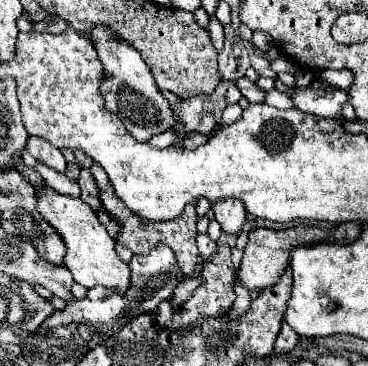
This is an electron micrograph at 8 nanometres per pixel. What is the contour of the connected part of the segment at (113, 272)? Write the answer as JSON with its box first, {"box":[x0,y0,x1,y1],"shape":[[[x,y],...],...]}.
{"box":[33,183,129,293],"shape":[[[47,183],[33,185],[35,195],[37,195],[37,211],[39,215],[61,235],[65,243],[65,259],[63,265],[73,273],[73,279],[91,289],[101,285],[101,287],[111,287],[119,293],[127,291],[129,285],[129,265],[125,265],[117,253],[115,253],[115,241],[107,233],[107,229],[99,223],[95,211],[83,201],[83,199],[73,199],[67,195],[61,195],[47,187]]]}

